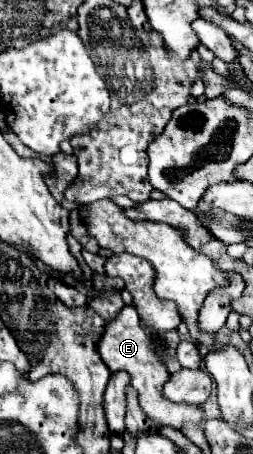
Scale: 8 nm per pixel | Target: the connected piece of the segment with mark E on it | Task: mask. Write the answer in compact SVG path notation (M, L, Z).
M124 306L110 322L106 322L104 332L96 344L96 350L112 372L126 370L130 374L130 384L138 392L138 402L140 402L142 410L152 418L156 428L172 426L172 428L180 430L180 424L184 424L184 420L192 420L194 424L200 422L200 418L202 418L200 408L184 408L184 404L168 404L164 400L164 396L160 396L160 388L162 388L164 380L168 380L170 374L168 374L164 362L160 360L160 356L156 354L150 338L142 330L140 318L138 318L138 312L134 306Z

